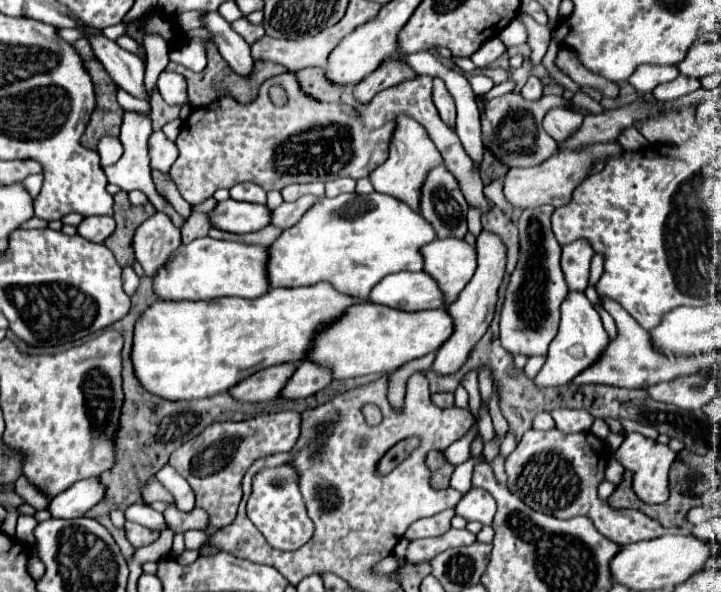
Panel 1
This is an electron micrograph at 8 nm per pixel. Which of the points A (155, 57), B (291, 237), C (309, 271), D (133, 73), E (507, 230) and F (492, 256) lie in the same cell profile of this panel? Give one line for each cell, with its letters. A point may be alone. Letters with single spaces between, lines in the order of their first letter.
A
B C
D
E
F

